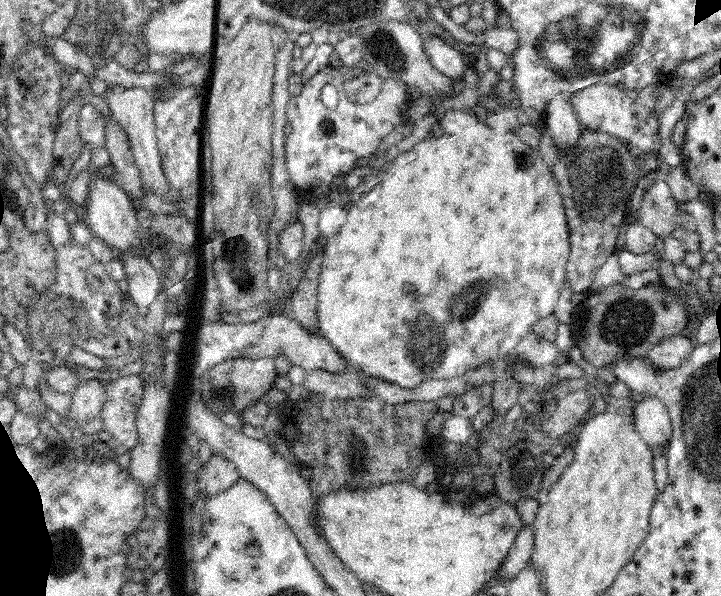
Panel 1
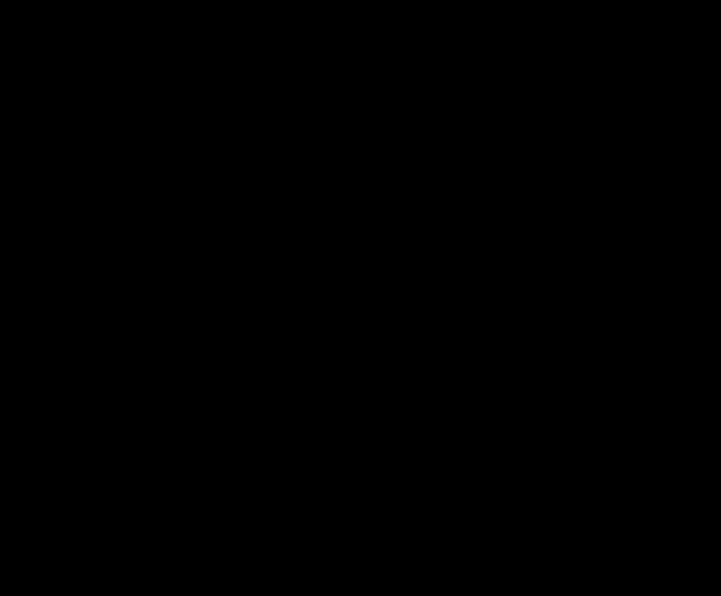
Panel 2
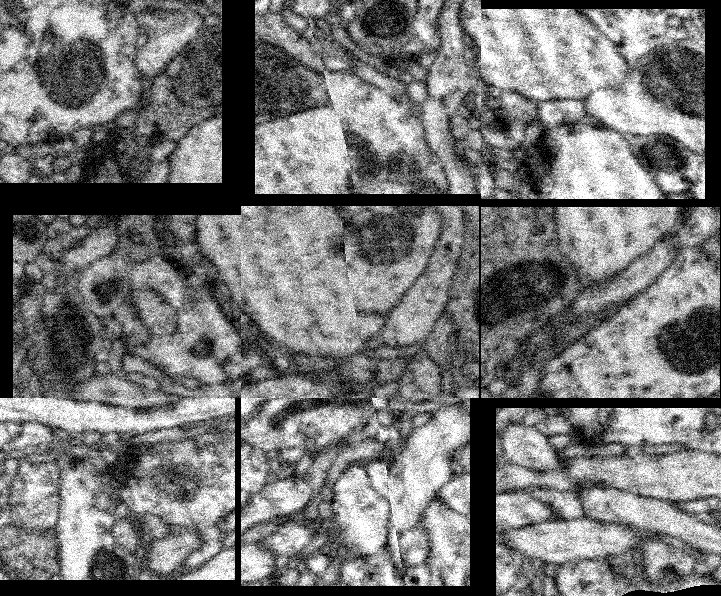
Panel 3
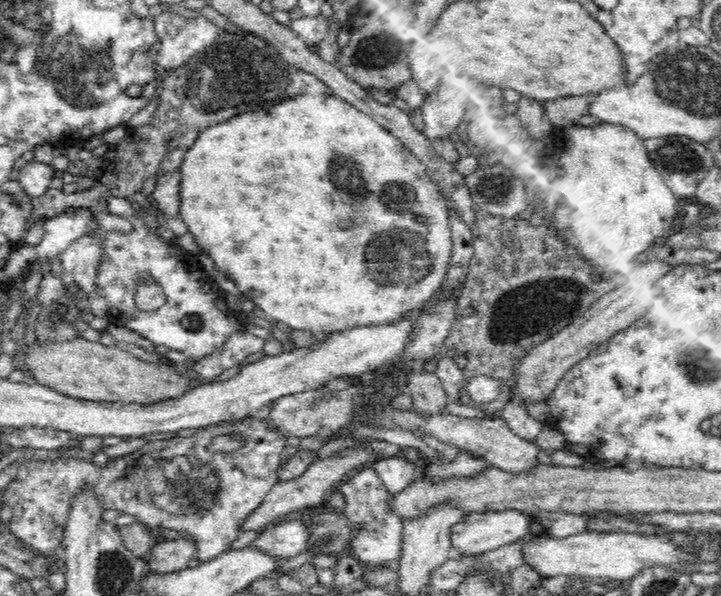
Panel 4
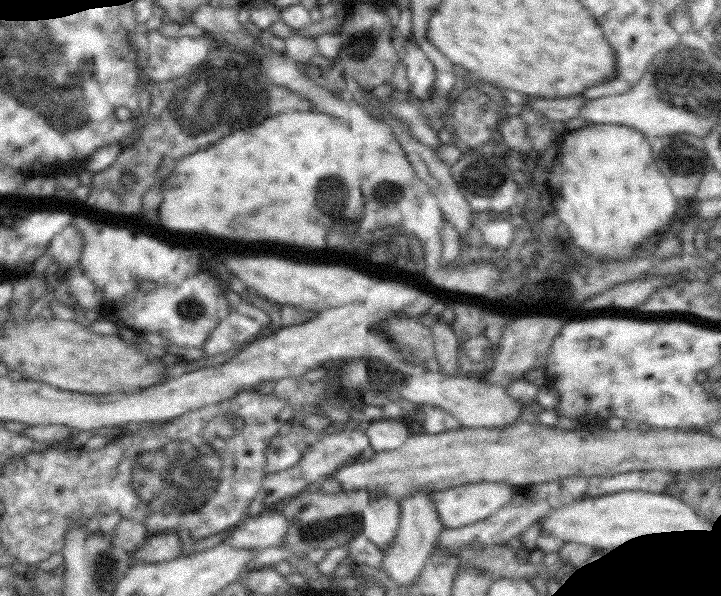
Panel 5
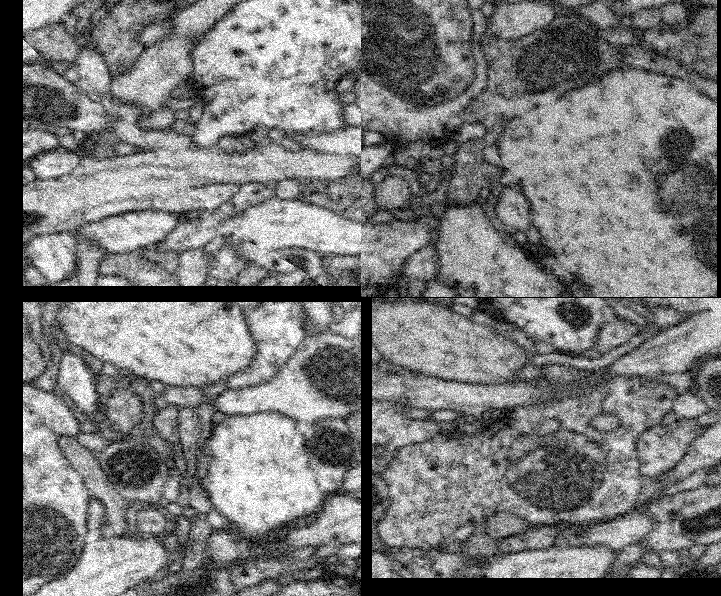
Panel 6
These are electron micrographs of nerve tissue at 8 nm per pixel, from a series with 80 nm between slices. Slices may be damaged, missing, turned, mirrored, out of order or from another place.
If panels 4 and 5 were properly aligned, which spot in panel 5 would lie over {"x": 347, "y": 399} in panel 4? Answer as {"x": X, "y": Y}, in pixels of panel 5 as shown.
{"x": 343, "y": 384}

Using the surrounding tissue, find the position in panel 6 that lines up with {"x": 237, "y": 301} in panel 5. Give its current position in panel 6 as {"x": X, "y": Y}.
{"x": 617, "y": 304}

